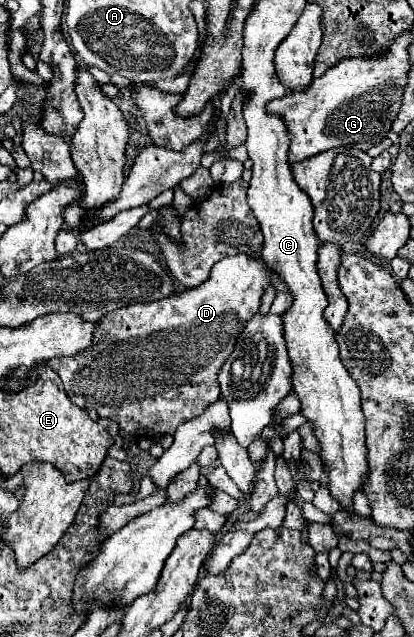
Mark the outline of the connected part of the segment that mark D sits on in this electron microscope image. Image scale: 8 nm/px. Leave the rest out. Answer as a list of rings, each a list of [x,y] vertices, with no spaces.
[[[241,253],[241,255],[233,255],[233,257],[225,257],[221,259],[213,269],[211,269],[211,275],[207,281],[203,281],[201,285],[193,287],[193,289],[185,289],[183,293],[179,295],[169,295],[169,297],[163,297],[159,301],[151,301],[151,303],[135,303],[135,305],[129,305],[129,307],[121,307],[113,313],[107,313],[105,317],[99,319],[99,331],[95,335],[95,343],[85,349],[85,353],[77,353],[73,357],[59,357],[47,361],[47,365],[52,367],[63,385],[65,385],[65,391],[69,395],[69,399],[79,405],[81,409],[95,409],[99,413],[99,417],[105,417],[105,419],[111,419],[115,421],[121,429],[125,429],[127,433],[131,433],[133,437],[159,437],[159,435],[173,435],[175,429],[183,423],[183,421],[189,421],[197,415],[201,415],[207,405],[215,403],[219,399],[219,383],[217,383],[217,373],[221,369],[221,365],[225,363],[225,359],[229,357],[229,353],[233,351],[235,347],[235,341],[237,337],[241,335],[241,329],[245,329],[247,321],[259,311],[261,307],[261,297],[265,295],[265,289],[271,285],[271,279],[273,279],[273,269],[261,259],[259,253]]]

